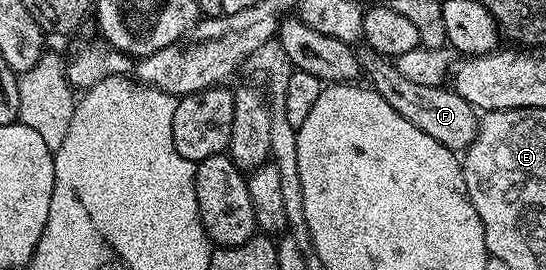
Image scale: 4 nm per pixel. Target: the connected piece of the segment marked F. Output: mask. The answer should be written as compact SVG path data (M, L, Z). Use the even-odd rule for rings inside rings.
M364 42L353 46L353 55L355 60L359 61L362 73L367 78L369 76L370 87L383 96L387 104L395 109L395 112L414 124L415 128L426 132L427 136L431 136L433 140L439 141L444 147L454 152L463 152L473 142L477 134L478 113L455 90L442 85L412 83L402 76L392 59L376 52L375 48L371 48Z

